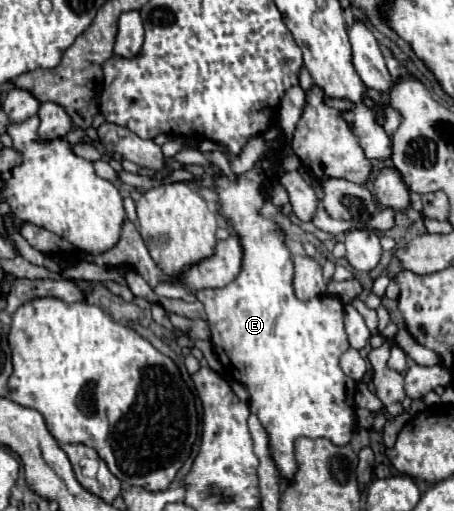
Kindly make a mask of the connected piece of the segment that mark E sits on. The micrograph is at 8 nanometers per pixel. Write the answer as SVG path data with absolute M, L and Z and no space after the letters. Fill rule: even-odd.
M270 141L268 159L262 159L250 169L248 173L238 177L238 183L232 183L228 177L216 179L216 191L220 197L222 211L228 219L228 223L238 231L240 243L244 249L244 261L242 261L242 273L228 283L222 289L202 289L196 295L206 307L206 321L212 331L212 345L214 351L224 367L224 371L244 383L250 393L250 411L258 415L262 427L268 433L270 439L270 457L274 459L274 465L278 469L280 483L290 485L296 471L298 461L294 455L294 441L298 437L310 437L310 439L330 439L336 445L350 443L354 431L356 431L356 417L354 417L354 393L356 393L356 381L346 377L344 371L338 365L340 355L350 347L348 337L344 331L344 313L342 303L336 297L326 299L310 299L310 301L298 301L292 291L292 257L284 243L284 233L270 221L260 215L260 207L266 201L264 191L270 187L272 179L264 175L276 159L272 159L280 151L280 141Z

